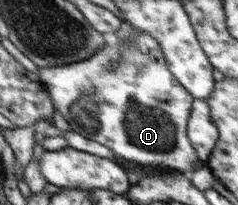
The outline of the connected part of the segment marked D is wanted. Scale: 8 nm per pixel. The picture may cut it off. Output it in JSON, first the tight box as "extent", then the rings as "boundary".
{"extent":[39,29,198,174],"boundary":[[[137,29],[135,34],[135,40],[129,42],[129,40],[119,40],[114,46],[105,45],[96,53],[92,54],[90,58],[81,60],[80,62],[73,62],[64,66],[47,66],[46,68],[39,67],[39,77],[41,82],[47,88],[51,101],[56,110],[60,111],[60,114],[64,116],[64,123],[71,126],[71,130],[78,134],[98,142],[111,148],[118,156],[126,158],[126,160],[133,160],[138,163],[140,167],[144,165],[159,165],[162,164],[170,169],[176,169],[182,173],[187,174],[188,170],[195,167],[198,163],[198,155],[187,135],[187,122],[191,113],[191,106],[193,103],[193,96],[186,90],[176,77],[170,72],[169,66],[166,64],[162,49],[155,38],[152,38],[149,34],[146,34],[142,30]]]}

